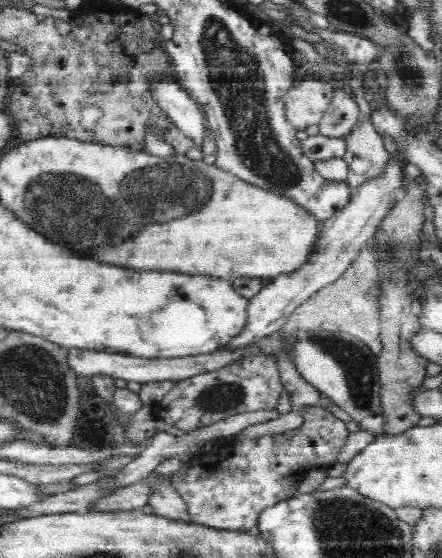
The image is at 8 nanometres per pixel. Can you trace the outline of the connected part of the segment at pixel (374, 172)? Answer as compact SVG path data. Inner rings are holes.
M359 116L354 128L348 135L344 136L346 141L346 152L343 159L348 163L349 170L345 178L346 184L354 188L360 183L367 181L370 177L377 177L385 170L387 158L389 157L388 151L384 148L384 140L382 135L374 129L374 123L370 119L363 119Z

